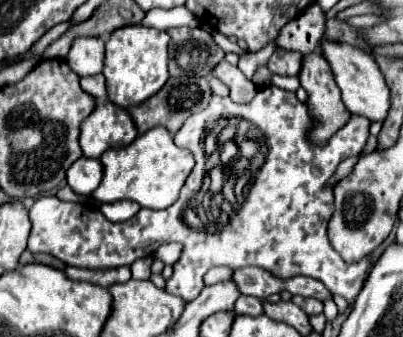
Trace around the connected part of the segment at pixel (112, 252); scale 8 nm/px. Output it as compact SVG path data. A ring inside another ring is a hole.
M278 86L260 88L254 100L248 104L234 104L230 98L214 96L210 104L202 112L190 116L174 136L176 146L186 148L194 154L195 166L186 178L178 200L172 206L164 210L140 208L140 212L130 220L114 224L106 220L100 210L90 210L90 206L84 206L80 202L64 202L58 200L54 194L40 196L30 208L32 230L28 236L28 250L52 254L68 266L86 270L108 270L130 266L136 258L150 256L160 244L178 242L182 244L182 254L180 260L174 264L174 276L167 281L166 292L184 300L194 300L200 294L204 286L202 276L212 266L258 266L280 280L288 280L292 276L312 276L316 280L322 280L326 288L332 290L332 294L340 294L348 302L354 302L360 294L360 288L364 286L368 270L372 268L372 256L368 254L360 262L346 264L342 256L330 246L326 224L332 214L334 198L332 188L324 186L344 158L362 154L370 136L370 120L364 116L352 116L352 120L340 132L336 132L336 136L332 136L326 146L310 144L306 140L308 128L308 106L300 102L294 92L282 90ZM234 116L252 122L262 132L262 136L256 138L256 154L246 154L246 158L238 158L234 166L238 178L238 184L234 188L238 210L220 231L207 232L188 228L184 220L180 220L180 212L184 212L184 204L188 204L200 190L206 175L206 154L202 145L206 126L212 120ZM264 140L268 140L266 162ZM240 200L244 202L240 204Z

